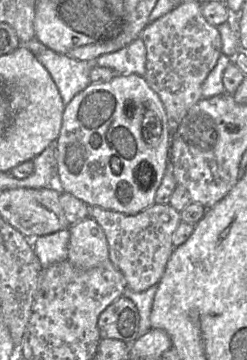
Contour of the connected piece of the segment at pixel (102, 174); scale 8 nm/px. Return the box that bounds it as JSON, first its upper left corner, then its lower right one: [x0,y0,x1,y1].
[55,75,170,215]

